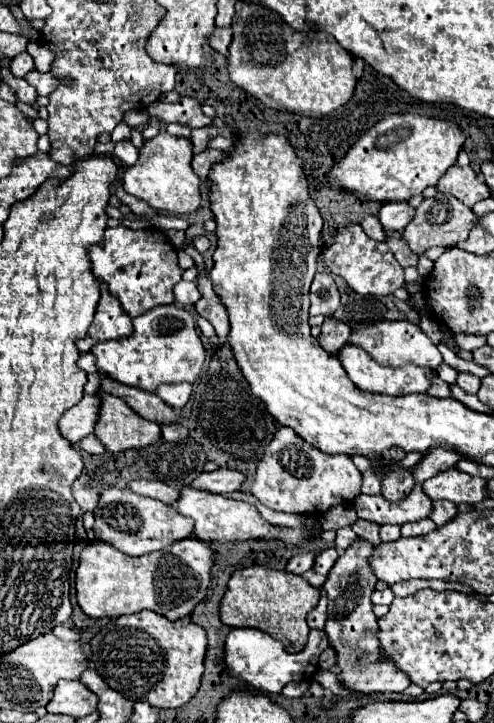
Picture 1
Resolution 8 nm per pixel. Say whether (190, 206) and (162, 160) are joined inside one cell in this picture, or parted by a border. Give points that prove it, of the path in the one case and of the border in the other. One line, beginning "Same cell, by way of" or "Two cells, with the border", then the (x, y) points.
Same cell, by way of (170, 198)

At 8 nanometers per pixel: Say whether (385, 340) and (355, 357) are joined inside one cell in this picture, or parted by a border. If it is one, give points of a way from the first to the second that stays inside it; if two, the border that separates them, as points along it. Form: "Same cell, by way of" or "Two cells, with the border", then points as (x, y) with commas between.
Two cells, with the border (349, 343), (361, 346), (368, 354), (372, 355), (376, 362), (385, 365), (397, 367), (397, 365), (405, 363), (414, 363), (415, 365), (437, 369)

